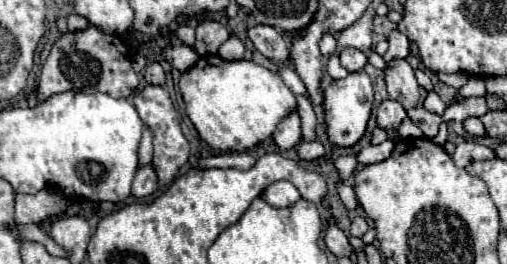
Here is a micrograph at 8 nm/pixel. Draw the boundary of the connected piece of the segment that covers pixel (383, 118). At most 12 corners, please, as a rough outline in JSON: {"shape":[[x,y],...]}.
{"shape":[[386,99],[378,107],[376,123],[394,131],[404,117],[398,101]]}

